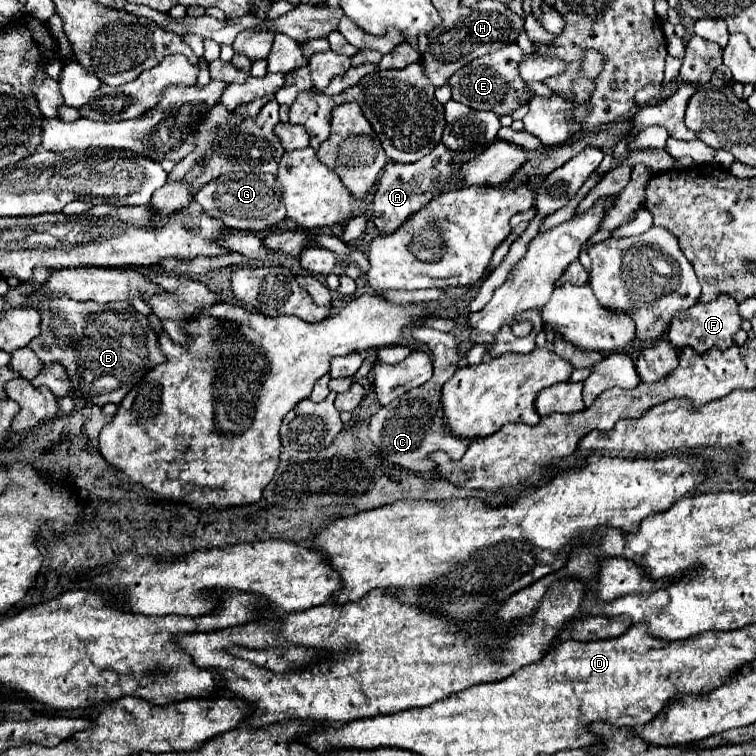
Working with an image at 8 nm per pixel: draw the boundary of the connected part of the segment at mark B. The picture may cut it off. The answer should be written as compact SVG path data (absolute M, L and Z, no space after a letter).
M35 268L31 284L19 284L5 296L9 306L33 306L41 312L41 334L29 342L31 350L43 364L59 362L67 370L75 396L83 396L95 406L105 406L109 402L121 404L127 392L141 382L141 376L165 360L159 352L161 348L157 344L157 334L149 326L149 320L127 302L97 304L75 302L67 296L55 296L49 300L29 296L41 288L51 272L53 268Z

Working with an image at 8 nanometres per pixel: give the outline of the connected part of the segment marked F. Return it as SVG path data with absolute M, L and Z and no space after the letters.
M721 294L717 300L713 302L707 302L707 304L701 304L697 302L695 306L691 306L687 310L687 318L685 320L679 320L675 318L673 324L669 326L669 332L667 332L667 338L669 342L675 346L675 348L685 348L685 346L691 346L695 348L697 352L707 352L711 348L719 348L719 350L725 350L727 346L733 346L735 340L735 332L741 330L741 316L737 312L737 302L727 296L727 294Z

